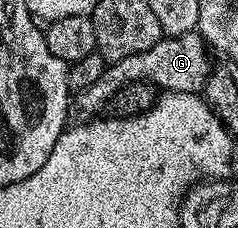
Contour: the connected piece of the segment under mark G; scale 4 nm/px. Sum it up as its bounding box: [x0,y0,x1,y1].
[70,33,212,124]

